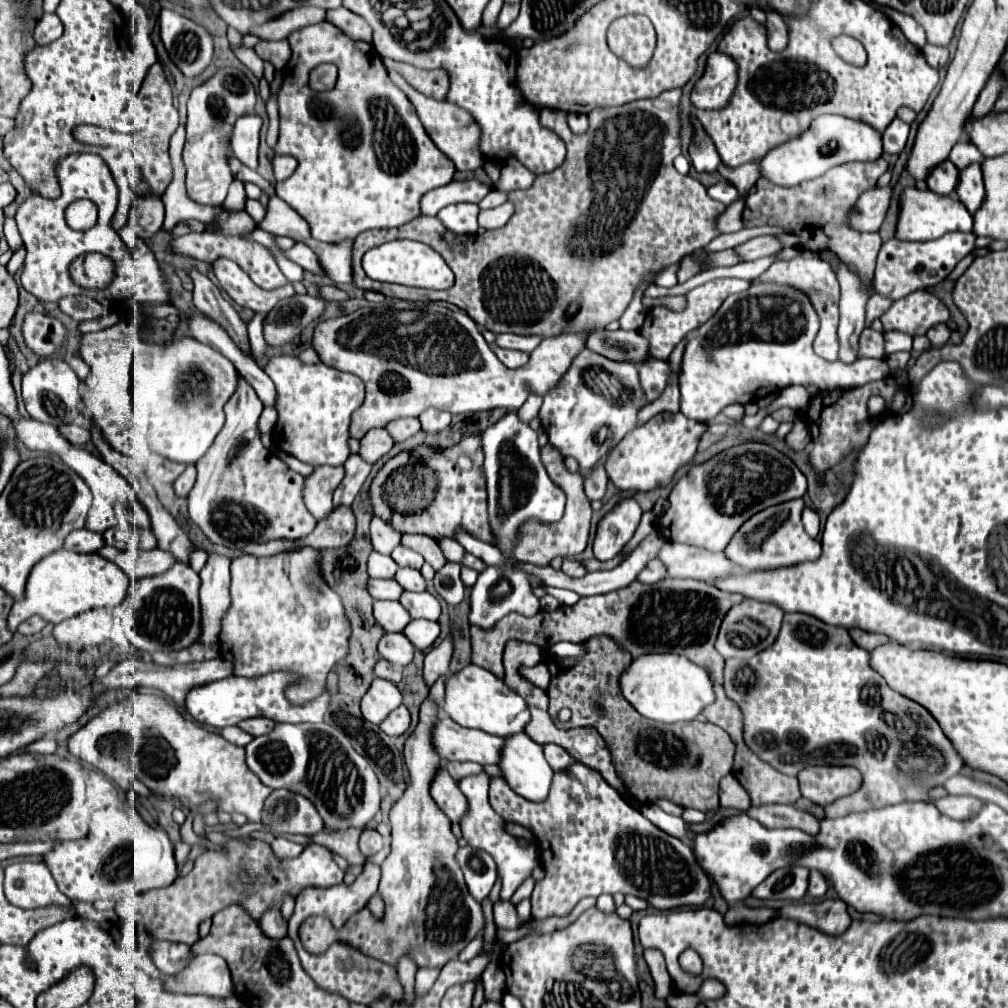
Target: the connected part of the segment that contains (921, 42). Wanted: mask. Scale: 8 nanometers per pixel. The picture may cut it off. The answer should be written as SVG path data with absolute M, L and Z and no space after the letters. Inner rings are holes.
M889 10L889 18L901 28L901 32L907 36L909 42L913 42L917 48L925 46L925 30L921 30L921 26L909 18L907 14L901 14L901 12L895 12L895 10Z

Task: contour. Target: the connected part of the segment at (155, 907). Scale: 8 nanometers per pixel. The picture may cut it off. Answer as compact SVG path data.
M257 840L257 846L233 846L233 842L229 842L229 846L225 846L225 854L207 850L195 860L189 874L175 878L175 882L165 888L141 894L139 918L157 938L185 942L191 946L199 940L199 924L225 906L225 890L221 880L227 880L227 904L239 902L255 920L259 920L269 906L281 906L281 896L285 890L297 896L297 892L305 886L341 884L343 874L345 872L335 864L333 854L317 844L305 846L297 858L281 862L271 852L271 846L261 840Z

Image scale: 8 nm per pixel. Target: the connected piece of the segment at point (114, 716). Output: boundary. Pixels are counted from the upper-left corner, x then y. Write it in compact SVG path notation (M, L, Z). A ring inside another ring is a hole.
M131 692L125 700L107 706L103 712L93 716L83 728L79 728L67 740L67 750L79 760L101 768L101 758L117 758L125 762L133 774L153 792L163 796L175 796L183 800L189 808L209 800L219 798L219 810L223 812L241 812L249 822L261 822L261 812L267 796L273 788L265 786L247 766L245 766L245 750L227 742L223 736L209 734L203 728L197 728L193 722L185 720L179 710L157 694L139 694Z

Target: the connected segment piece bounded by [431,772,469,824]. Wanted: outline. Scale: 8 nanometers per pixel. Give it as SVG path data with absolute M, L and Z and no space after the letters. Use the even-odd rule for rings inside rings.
M449 772L437 774L437 782L433 782L431 786L431 796L435 800L435 804L445 810L445 816L453 822L459 824L461 818L467 814L469 806L467 806L467 798L463 796L463 792L459 790L457 782L449 776Z

